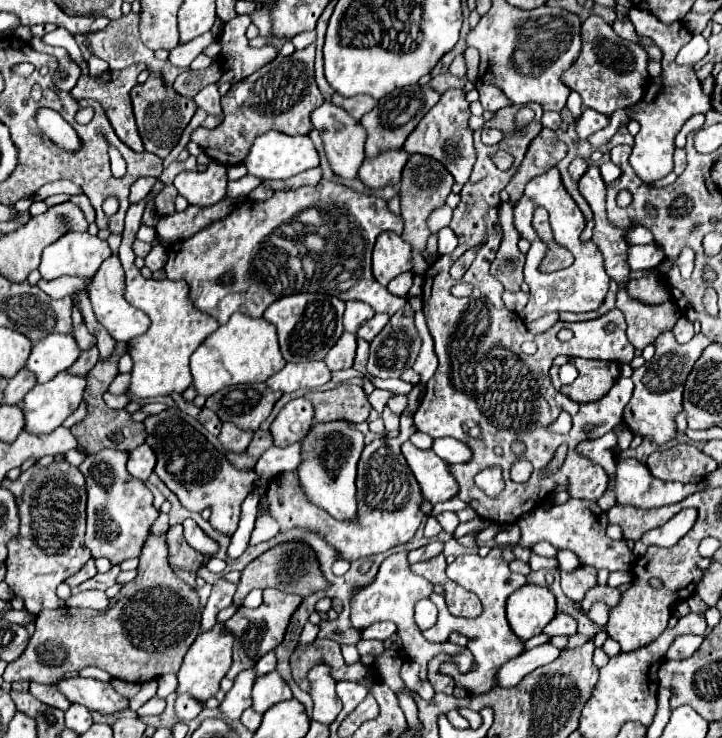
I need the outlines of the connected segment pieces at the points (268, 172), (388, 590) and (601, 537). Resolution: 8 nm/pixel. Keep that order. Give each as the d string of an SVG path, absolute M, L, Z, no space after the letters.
M267 131L265 135L259 135L255 139L243 165L247 167L249 175L255 175L259 179L289 179L305 169L317 167L319 155L309 137L291 137L291 135L285 135L279 131Z
M393 553L389 555L381 567L379 567L379 573L377 577L365 585L365 587L357 587L351 591L351 623L353 627L357 629L365 629L369 627L371 623L375 621L393 621L397 625L397 633L403 641L403 649L409 653L411 661L419 663L421 669L425 671L427 669L427 663L433 655L439 655L441 651L449 653L449 655L455 655L455 653L461 653L465 646L453 645L453 643L441 643L441 645L435 645L435 643L429 643L421 629L417 629L415 621L413 621L413 609L415 609L415 603L429 597L433 591L433 583L429 583L427 579L419 577L419 575L413 575L409 571L409 561L407 561L407 553Z
M547 499L539 507L535 507L533 511L523 513L519 517L517 525L521 529L519 545L525 547L525 549L531 549L539 541L547 541L557 549L573 551L575 555L579 555L583 565L591 565L595 569L609 569L609 571L625 569L625 571L629 571L633 567L635 555L627 547L627 543L623 539L621 541L613 541L613 539L609 539L605 535L607 517L599 509L597 503L581 501L581 499L569 499L565 505L553 505Z

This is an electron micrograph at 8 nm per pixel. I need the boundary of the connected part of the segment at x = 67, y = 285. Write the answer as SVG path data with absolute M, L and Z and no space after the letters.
M59 277L53 281L41 279L37 287L45 291L51 299L63 299L65 295L73 295L77 289L87 289L89 279L79 279L79 277Z

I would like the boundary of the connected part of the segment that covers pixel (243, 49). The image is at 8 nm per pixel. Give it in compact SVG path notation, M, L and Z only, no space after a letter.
M237 15L235 19L225 23L219 35L221 53L217 55L223 75L217 81L217 85L223 85L223 83L233 85L249 77L251 73L255 73L257 69L261 69L265 63L273 61L279 55L277 47L273 45L259 47L259 49L249 47L249 39L245 37L245 29L249 27L249 23L251 23L249 15Z

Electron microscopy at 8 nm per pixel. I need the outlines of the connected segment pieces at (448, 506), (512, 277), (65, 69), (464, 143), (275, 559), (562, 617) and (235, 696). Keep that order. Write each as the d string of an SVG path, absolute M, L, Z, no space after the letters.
M457 495L457 497L454 497L447 502L438 503L433 506L431 514L437 515L445 511L457 512L465 509L465 507L467 507L467 503L463 502Z
M509 201L499 207L499 223L503 227L503 239L495 261L491 263L491 275L499 279L507 291L519 291L523 283L525 255L517 247L519 233L513 225L513 205Z
M33 37L30 45L36 51L41 50L41 52L55 55L55 57L59 59L59 69L57 69L55 75L53 75L53 83L57 85L57 89L59 89L59 91L73 89L73 85L77 83L81 71L79 71L77 63L73 63L73 59L69 57L69 53L67 53L63 47L53 47L53 45L43 43L40 37Z
M449 89L441 95L439 103L419 121L419 125L407 137L403 149L407 153L421 153L421 155L435 157L449 169L449 173L455 177L457 183L465 185L471 177L471 169L475 163L473 131L467 127L469 117L471 117L471 111L469 111L469 103L465 99L465 91Z
M283 543L283 545L277 545L277 547L269 549L269 551L265 551L261 557L251 561L243 569L239 585L237 585L237 591L235 591L235 597L233 597L233 603L237 607L243 605L243 599L255 587L257 589L273 587L273 589L279 589L279 591L285 591L285 593L297 593L301 597L307 597L309 593L325 589L327 581L325 581L325 577L319 571L319 563L315 559L315 553L307 545L301 545L301 543Z
M557 613L553 617L553 621L545 625L543 633L549 635L549 637L553 637L553 635L567 635L569 637L569 635L577 633L577 623L575 623L573 617L569 617L565 613Z
M255 669L243 671L237 675L233 689L225 695L225 699L219 705L219 711L223 713L223 717L237 721L241 717L241 713L251 707L251 687L255 681Z

